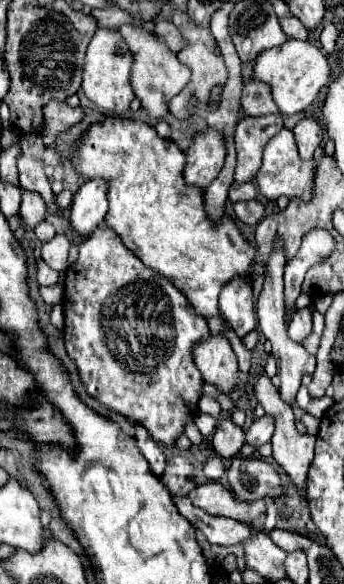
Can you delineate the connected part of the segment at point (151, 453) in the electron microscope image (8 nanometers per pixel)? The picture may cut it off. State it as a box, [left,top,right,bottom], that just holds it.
[135,426,165,478]

